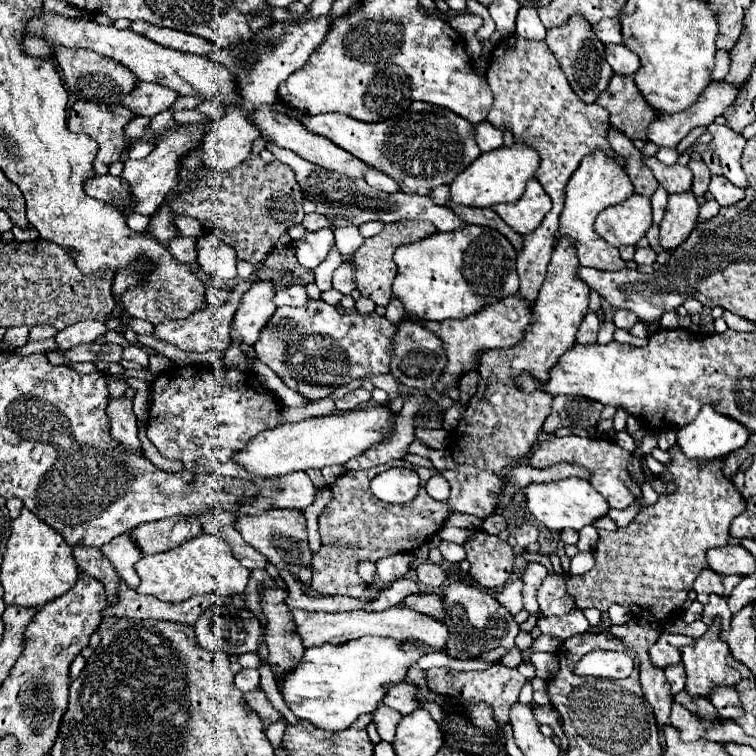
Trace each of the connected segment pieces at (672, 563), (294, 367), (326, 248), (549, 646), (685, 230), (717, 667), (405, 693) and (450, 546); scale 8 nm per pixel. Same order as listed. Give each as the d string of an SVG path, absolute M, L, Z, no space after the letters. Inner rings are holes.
M678 444L668 452L672 462L666 464L666 472L658 478L662 482L672 482L676 490L660 494L656 504L642 508L630 526L612 532L600 530L600 540L594 550L594 570L570 576L566 582L566 590L574 596L576 608L598 608L606 612L610 604L622 604L640 620L664 624L670 614L686 602L696 576L708 566L706 550L728 544L728 526L732 518L746 508L746 500L736 486L724 478L724 458L688 460ZM640 612L652 616L638 616Z
M310 300L304 308L276 308L268 328L264 328L264 334L260 334L260 340L254 344L254 350L258 360L272 368L288 388L316 402L318 396L330 396L342 384L386 374L394 330L396 326L376 312L352 312L342 316L324 300Z
M330 228L320 232L308 232L304 238L296 240L296 258L304 268L314 270L320 262L324 262L334 248L334 234Z
M540 634L540 636L532 642L532 646L530 646L528 650L522 650L520 654L522 654L524 660L528 660L534 652L556 652L558 646L560 646L560 640L556 640L554 636L548 636L548 634Z
M692 190L670 196L664 220L660 224L662 248L672 250L688 238L688 234L696 228L698 208L700 208L700 204Z
M720 618L714 620L714 624L706 630L704 636L696 640L694 646L684 646L680 648L682 662L686 666L686 692L692 696L708 696L712 686L732 686L736 680L740 680L740 672L732 666L728 666L728 656L730 648L724 640L720 640Z
M408 680L392 684L386 690L384 704L394 708L394 710L398 710L400 714L410 714L410 712L422 708L422 704L416 700L416 692L418 690L420 690L420 686L416 686L414 682L408 682Z
M442 542L442 544L440 544L440 552L442 552L442 556L444 556L446 560L450 560L450 562L460 562L460 560L466 558L464 548L462 548L460 544L454 544L454 542Z

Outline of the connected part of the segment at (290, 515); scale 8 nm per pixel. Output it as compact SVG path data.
M274 508L274 510L268 510L264 514L258 514L258 516L242 516L236 520L236 530L242 534L244 542L254 546L272 564L276 564L284 570L290 570L290 564L298 564L298 566L310 564L306 518L300 510Z

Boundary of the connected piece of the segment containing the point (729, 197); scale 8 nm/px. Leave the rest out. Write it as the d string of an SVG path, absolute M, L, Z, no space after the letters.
M712 176L708 190L712 192L714 200L722 206L732 206L732 204L736 204L738 200L744 198L744 190L734 186L726 176Z

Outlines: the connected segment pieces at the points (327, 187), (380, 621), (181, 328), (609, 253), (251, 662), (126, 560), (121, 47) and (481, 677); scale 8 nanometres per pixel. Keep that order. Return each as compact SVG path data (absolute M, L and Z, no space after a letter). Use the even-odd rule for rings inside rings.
M264 138L264 140L266 140L266 150L270 150L280 162L288 164L294 170L302 192L316 202L316 212L328 216L334 222L334 226L344 226L344 224L360 226L360 224L364 224L368 220L380 220L380 222L428 220L428 222L436 224L436 228L442 230L442 232L452 232L452 230L464 226L464 222L448 206L434 204L430 196L404 194L404 192L400 192L400 194L376 192L374 188L370 188L366 184L366 180L354 180L354 178L346 178L346 176L336 176L334 172L328 172L324 168L316 168L316 164L302 160L300 156L296 156L296 152L280 148L270 138Z
M388 608L382 612L368 612L368 610L356 610L356 612L304 612L294 610L296 630L302 636L304 648L316 646L316 644L340 644L342 640L354 640L362 636L384 636L394 638L398 642L418 642L422 646L428 646L432 650L442 650L448 644L448 626L440 620L434 620L432 616L420 614L410 608Z
M240 280L236 288L232 288L232 296L228 302L224 302L222 306L208 306L204 310L198 310L196 314L184 318L184 320L170 320L164 324L156 326L156 336L160 336L162 340L182 348L182 350L192 350L192 352L210 352L210 350L226 350L230 346L230 320L234 316L234 310L238 308L240 298L244 296L244 292L252 286L252 282L248 280Z
M592 152L588 154L578 170L572 174L568 188L566 188L566 202L564 210L560 214L560 230L558 236L568 236L576 242L578 248L578 260L582 266L592 266L598 270L622 270L622 264L626 264L618 248L610 246L606 240L602 240L594 232L594 220L596 216L610 204L620 204L622 200L630 198L634 194L634 186L626 174L626 170L618 164L614 156L608 156L606 152Z
M248 652L248 654L244 654L244 656L240 656L238 658L238 662L240 662L240 666L242 668L260 668L260 666L264 666L264 664L268 664L266 660L262 660L256 652Z
M124 532L122 536L116 536L114 540L110 540L108 544L104 544L102 548L104 556L116 566L118 574L122 576L122 580L130 586L136 588L138 586L138 574L134 570L134 564L144 556L142 550L138 548L138 544L134 542L134 538L130 536L130 532Z
M54 12L42 14L40 18L32 18L26 26L26 40L24 40L26 52L32 56L48 56L52 54L54 46L88 48L98 54L110 56L126 64L138 76L138 80L168 86L176 90L180 96L202 96L224 106L228 106L228 100L236 100L236 96L232 96L232 74L226 68L220 68L220 64L216 64L214 60L206 56L168 50L160 44L150 42L148 38L140 34L134 34L132 30L118 30L116 26L102 26L94 20L64 18Z
M502 662L492 664L490 668L486 668L482 672L456 672L450 668L430 668L430 670L426 670L426 680L428 680L428 688L432 688L444 696L460 696L466 702L468 700L486 700L488 704L492 704L496 722L500 726L508 722L508 712L510 712L512 704L518 700L520 688L526 684L526 678L518 672L518 668L508 668Z

